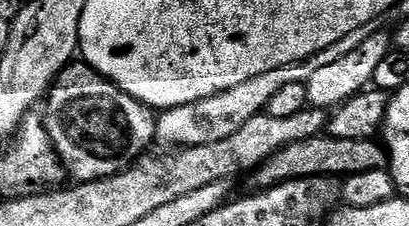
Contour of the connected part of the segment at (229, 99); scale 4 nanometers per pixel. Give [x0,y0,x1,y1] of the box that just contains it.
[155,24,372,150]

